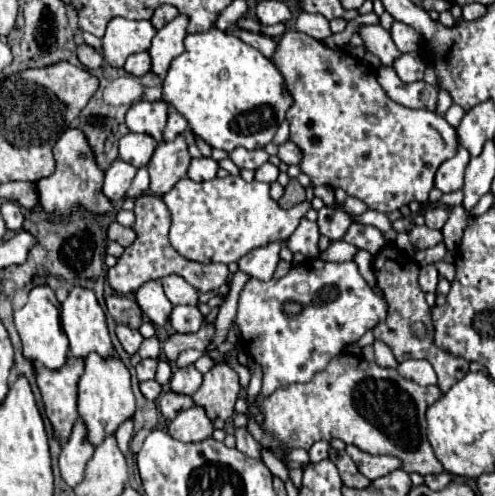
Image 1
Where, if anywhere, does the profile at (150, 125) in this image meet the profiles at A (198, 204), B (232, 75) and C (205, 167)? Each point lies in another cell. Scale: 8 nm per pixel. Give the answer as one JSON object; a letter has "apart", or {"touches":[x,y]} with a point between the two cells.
{"A":"apart","B":{"touches":[166,102]},"C":"apart"}

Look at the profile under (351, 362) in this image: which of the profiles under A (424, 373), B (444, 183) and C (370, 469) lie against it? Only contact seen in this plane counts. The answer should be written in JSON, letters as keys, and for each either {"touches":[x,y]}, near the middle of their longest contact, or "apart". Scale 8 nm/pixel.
{"A":{"touches":[413,379]},"B":"apart","C":{"touches":[377,454]}}

